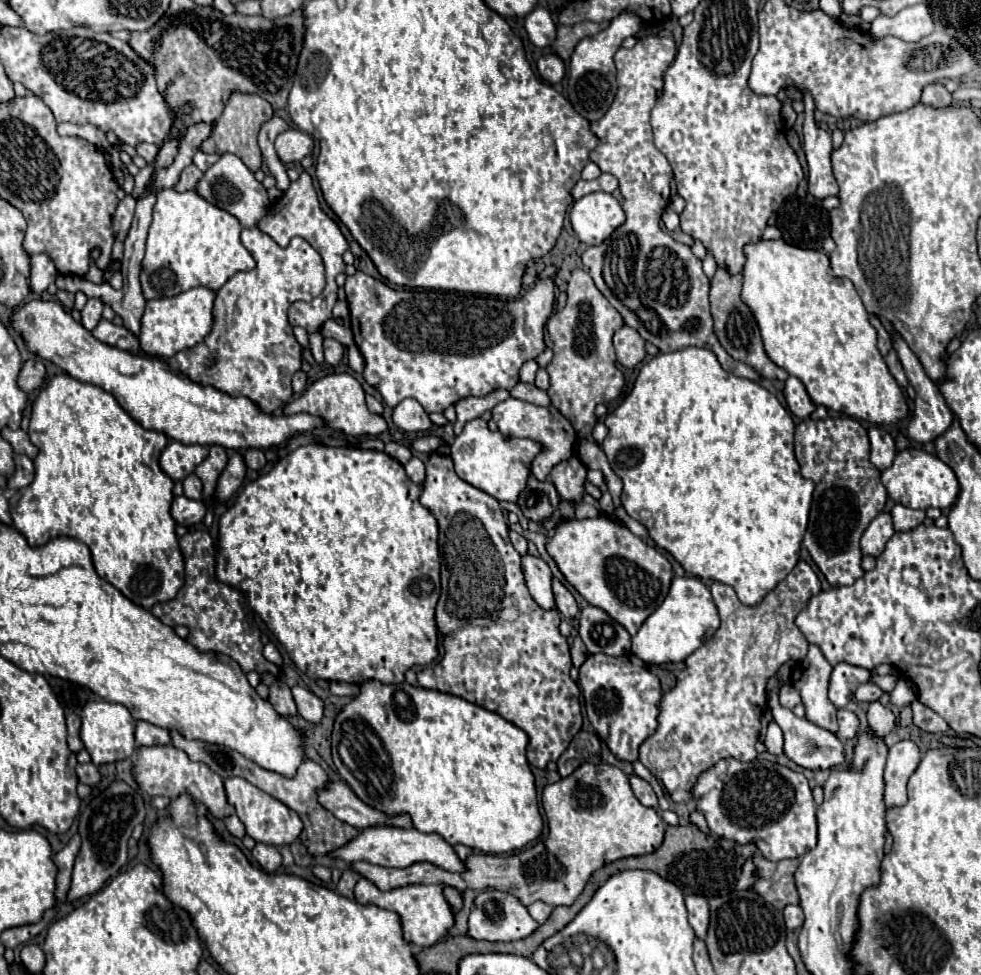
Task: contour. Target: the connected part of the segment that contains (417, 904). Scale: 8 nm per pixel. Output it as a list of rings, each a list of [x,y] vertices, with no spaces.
[[[359,879],[355,885],[355,901],[357,903],[371,903],[381,909],[395,911],[401,917],[401,927],[403,927],[403,937],[407,943],[415,943],[419,947],[435,945],[435,941],[441,941],[451,925],[455,923],[455,915],[451,913],[451,907],[447,905],[447,899],[443,897],[443,887],[441,885],[405,885],[399,889],[391,891],[379,891],[371,881]]]

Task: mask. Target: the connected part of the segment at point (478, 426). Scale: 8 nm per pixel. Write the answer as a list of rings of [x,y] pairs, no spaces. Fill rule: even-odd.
[[[471,419],[463,425],[463,433],[455,437],[451,445],[451,459],[457,475],[469,485],[489,493],[499,501],[517,501],[517,495],[525,489],[525,481],[531,475],[531,461],[539,453],[539,443],[531,439],[505,439],[499,431],[489,431],[487,423]]]

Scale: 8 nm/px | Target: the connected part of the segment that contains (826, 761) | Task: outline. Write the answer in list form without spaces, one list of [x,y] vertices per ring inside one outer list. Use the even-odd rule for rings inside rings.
[[[769,691],[767,695],[767,705],[771,707],[771,713],[773,713],[773,719],[775,723],[781,727],[783,731],[783,737],[785,737],[785,755],[797,763],[799,767],[805,767],[805,769],[811,769],[811,771],[819,771],[819,769],[831,769],[835,765],[841,765],[843,763],[843,741],[835,735],[835,733],[827,733],[827,729],[819,729],[817,725],[811,725],[811,721],[807,719],[799,719],[795,717],[789,709],[781,707],[779,705],[779,699],[777,699],[777,691]]]

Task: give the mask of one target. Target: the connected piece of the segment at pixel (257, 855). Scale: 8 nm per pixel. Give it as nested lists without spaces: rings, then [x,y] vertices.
[[[257,843],[253,849],[251,849],[251,855],[253,859],[269,873],[277,871],[281,867],[281,853],[277,847],[273,845],[265,845],[265,843]]]

